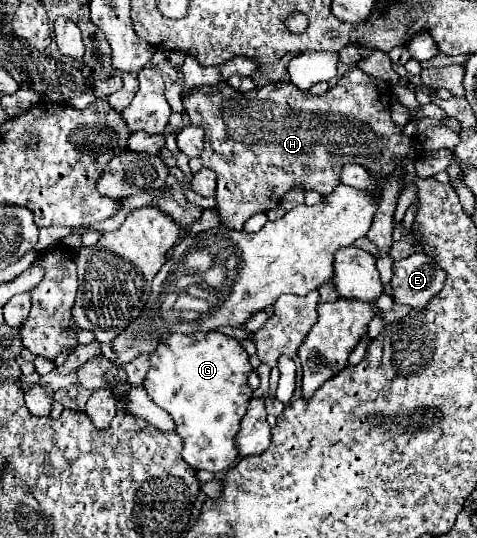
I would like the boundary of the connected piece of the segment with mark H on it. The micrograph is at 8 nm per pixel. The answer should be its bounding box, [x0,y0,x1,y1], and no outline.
[183,67,415,231]

